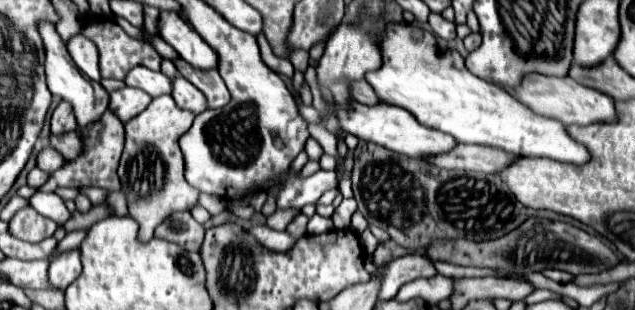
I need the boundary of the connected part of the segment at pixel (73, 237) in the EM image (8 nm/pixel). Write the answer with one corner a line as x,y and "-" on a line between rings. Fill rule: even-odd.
76,230
76,232
68,232
66,234
66,238
62,240
62,242
58,242
58,246
56,246
56,252
54,252
54,256
50,256
50,260
54,260
58,254
62,254
64,250
70,250
70,248
78,248
78,244
80,244
80,240
82,240
82,236
86,234
86,230

